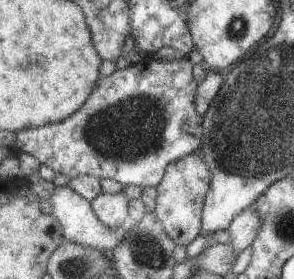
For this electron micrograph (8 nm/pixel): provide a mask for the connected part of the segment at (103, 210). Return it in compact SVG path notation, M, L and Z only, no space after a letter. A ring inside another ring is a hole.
M122 191L115 194L100 193L94 200L91 200L92 210L98 220L112 230L123 228L131 220L128 204L130 200Z

